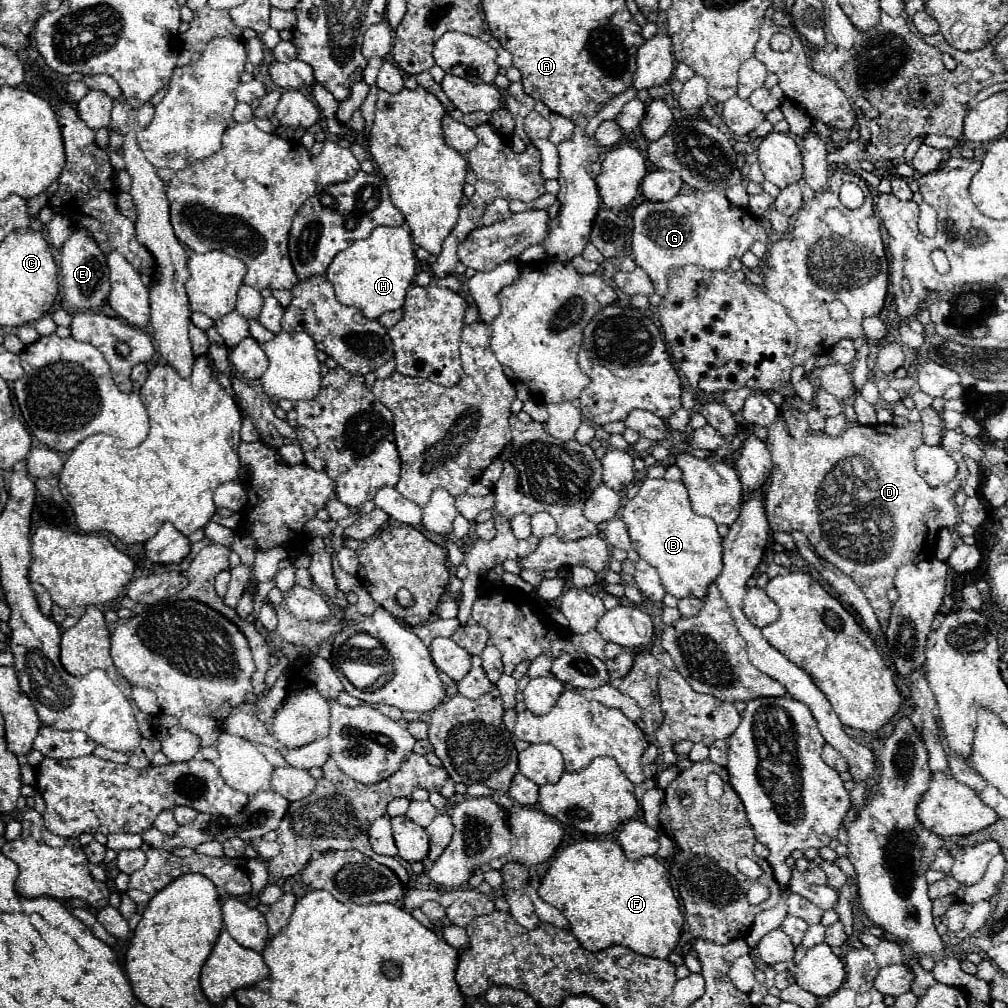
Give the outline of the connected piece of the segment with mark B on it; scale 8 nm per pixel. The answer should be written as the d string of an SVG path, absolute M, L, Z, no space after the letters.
M644 479L634 499L622 507L622 519L628 525L632 547L660 575L666 593L676 599L706 597L708 585L720 575L722 547L716 523L710 517L700 517L692 511L688 493L680 481Z

